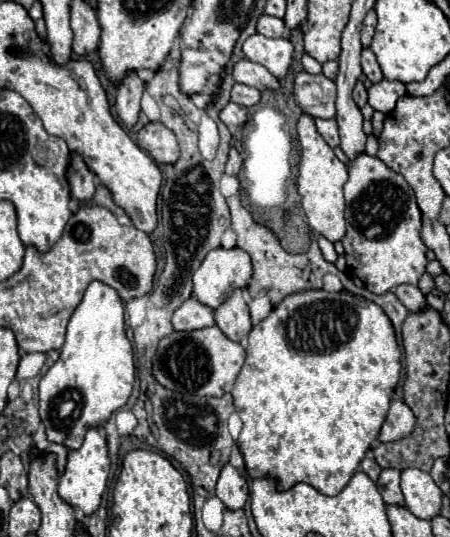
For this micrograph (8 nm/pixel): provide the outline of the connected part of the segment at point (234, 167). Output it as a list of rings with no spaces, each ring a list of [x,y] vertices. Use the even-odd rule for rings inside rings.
[[[230,146],[230,154],[228,154],[228,162],[226,162],[226,174],[236,176],[240,172],[240,168],[242,168],[242,156],[234,146]]]

